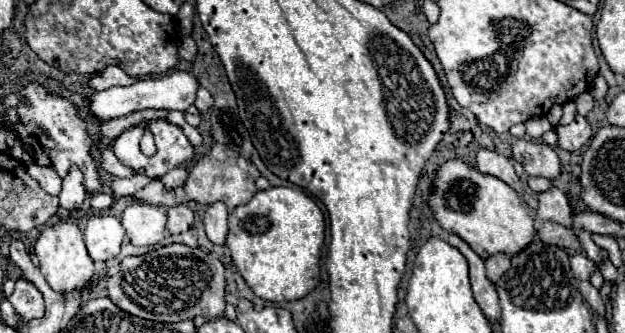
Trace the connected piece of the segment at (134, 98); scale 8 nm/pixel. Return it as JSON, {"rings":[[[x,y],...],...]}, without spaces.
{"rings":[[[175,70],[171,74],[165,74],[163,78],[145,78],[145,80],[131,84],[131,86],[113,86],[113,88],[95,92],[89,96],[91,112],[101,120],[121,118],[121,116],[127,116],[131,112],[139,112],[139,110],[147,110],[147,108],[185,112],[193,104],[197,88],[199,88],[199,84],[197,84],[195,76],[191,76],[189,72]]]}

